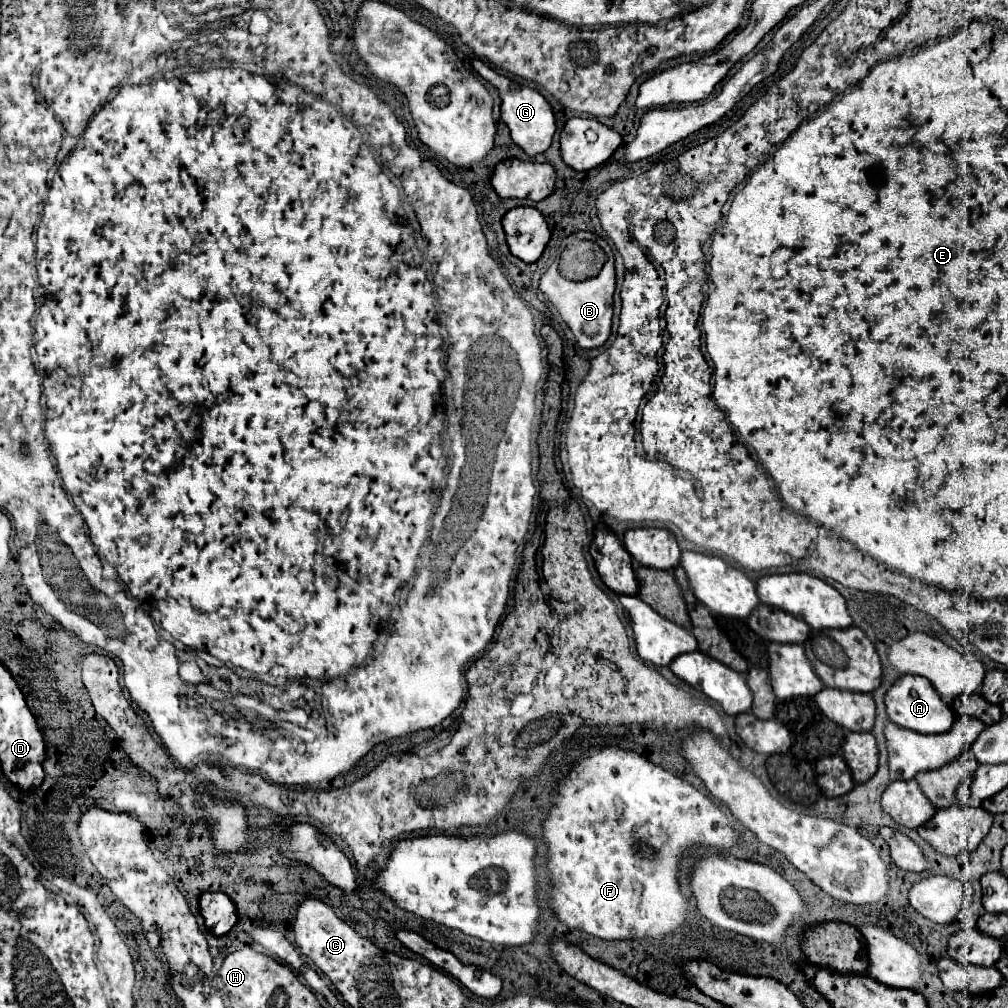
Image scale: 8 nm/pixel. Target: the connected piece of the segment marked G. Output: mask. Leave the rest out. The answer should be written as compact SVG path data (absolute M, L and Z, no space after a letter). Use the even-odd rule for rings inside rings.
M477 58L471 62L471 66L481 78L491 82L499 90L499 96L501 96L501 120L509 126L513 142L519 148L523 148L529 156L545 152L551 146L551 138L555 134L555 116L553 116L551 104L537 90L525 88L525 86L519 86L519 84L511 82L509 78L497 74L493 68L489 68L485 62L481 62Z

